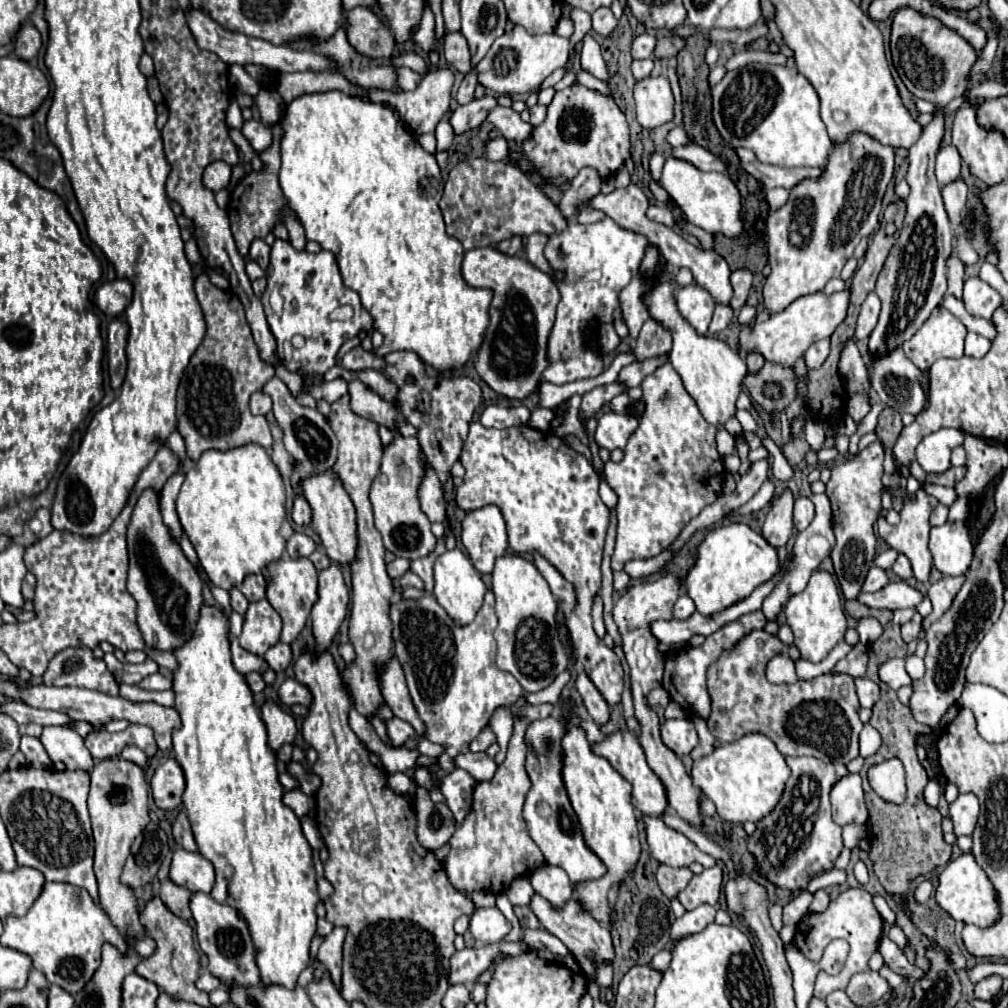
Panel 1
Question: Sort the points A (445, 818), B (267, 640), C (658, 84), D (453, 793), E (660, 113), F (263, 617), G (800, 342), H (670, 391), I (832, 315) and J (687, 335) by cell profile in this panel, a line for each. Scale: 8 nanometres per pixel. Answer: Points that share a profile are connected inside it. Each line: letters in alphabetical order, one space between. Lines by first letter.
A
B F
C E
D
G I
H
J

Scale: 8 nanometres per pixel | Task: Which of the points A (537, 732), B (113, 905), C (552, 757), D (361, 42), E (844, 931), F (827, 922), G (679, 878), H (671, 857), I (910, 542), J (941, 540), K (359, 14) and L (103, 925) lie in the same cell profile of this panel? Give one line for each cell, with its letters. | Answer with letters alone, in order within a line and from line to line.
A C
B
D K
E F
G
H
I
J
L

